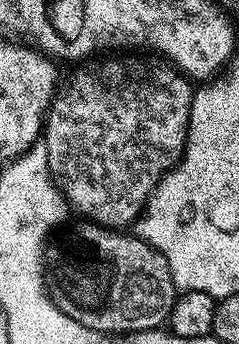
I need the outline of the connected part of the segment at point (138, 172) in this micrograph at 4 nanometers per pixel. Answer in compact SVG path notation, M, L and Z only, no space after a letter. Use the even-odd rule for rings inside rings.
M100 57L77 66L80 68L53 98L42 128L48 171L67 199L69 208L73 212L81 211L85 220L109 229L124 229L127 223L128 226L135 224L144 204L152 196L152 190L160 184L164 174L180 162L188 136L194 90L188 76L181 75L159 58L120 58L124 57Z

